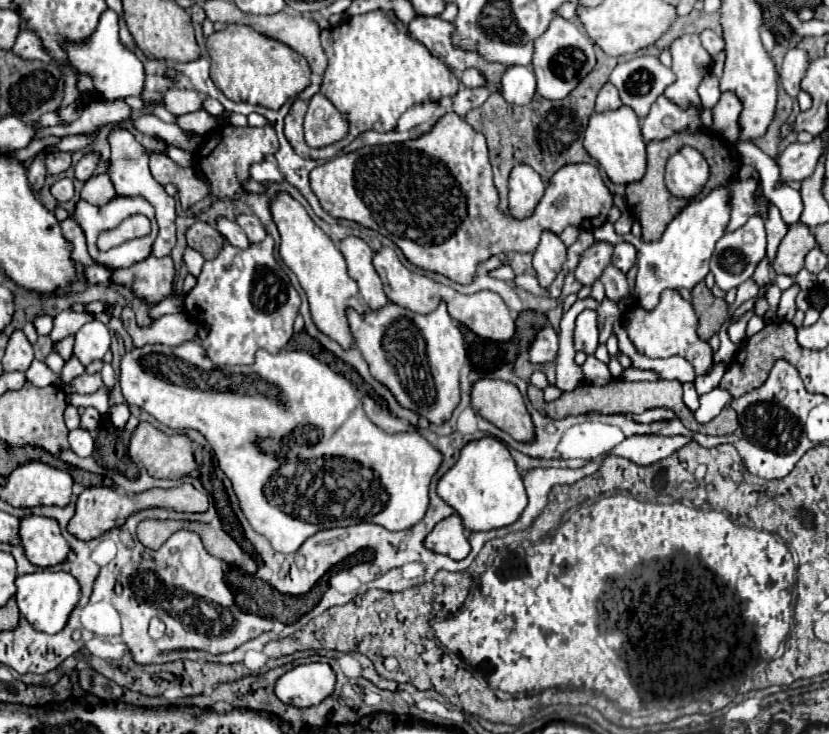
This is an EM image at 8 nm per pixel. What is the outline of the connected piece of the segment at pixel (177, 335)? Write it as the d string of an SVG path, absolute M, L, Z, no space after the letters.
M123 307L121 321L129 335L133 337L133 345L141 347L145 344L163 344L176 347L195 339L197 323L187 317L187 313L171 313L155 320L149 327L137 327L135 313L131 307Z

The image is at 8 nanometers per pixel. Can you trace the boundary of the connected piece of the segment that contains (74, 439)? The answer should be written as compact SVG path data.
M73 429L69 433L69 445L71 445L71 451L77 453L79 457L89 457L93 453L93 437L89 431L85 429Z

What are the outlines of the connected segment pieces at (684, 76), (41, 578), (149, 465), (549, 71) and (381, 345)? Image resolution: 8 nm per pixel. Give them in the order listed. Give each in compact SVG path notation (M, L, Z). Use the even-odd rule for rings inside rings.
M683 35L671 43L675 83L665 89L665 97L677 105L699 105L697 87L705 77L711 55L703 49L699 35Z
M45 569L45 571L21 575L21 577L17 577L15 585L17 585L15 599L17 599L21 615L31 623L33 629L37 629L41 633L49 633L49 635L59 633L67 625L69 615L73 613L73 609L81 597L81 587L79 587L77 579L63 571Z
M139 423L137 429L133 431L131 443L129 443L129 457L135 463L143 465L151 477L159 477L159 479L177 481L197 469L195 459L193 459L191 439L187 435L165 435L161 429L153 427L151 423Z
M555 17L547 31L535 41L535 55L533 55L533 69L537 75L537 93L545 99L563 99L571 89L579 85L583 77L591 73L595 67L595 45L585 35L583 27L577 21Z
M389 303L387 307L383 307L379 311L367 309L365 317L359 317L351 309L351 311L347 311L347 317L349 317L351 333L355 337L355 347L361 351L363 359L367 361L371 375L393 393L397 403L401 407L411 409L417 415L429 419L435 425L449 421L451 413L455 411L455 407L459 403L459 371L465 365L467 351L465 351L463 335L459 331L459 327L453 323L453 319L449 317L445 303L439 303L439 307L429 315L419 315L419 313L413 313L409 309Z

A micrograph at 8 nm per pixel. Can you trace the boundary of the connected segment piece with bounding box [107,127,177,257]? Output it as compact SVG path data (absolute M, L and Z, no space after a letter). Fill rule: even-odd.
M123 127L111 129L107 139L109 139L109 145L111 145L111 167L109 167L109 171L123 171L123 173L111 173L111 181L115 185L117 195L127 195L127 197L141 195L149 203L153 203L155 213L157 213L157 223L159 223L159 235L157 235L157 239L153 243L153 255L155 257L169 255L173 245L175 245L175 219L177 219L175 199L169 197L163 191L163 187L151 177L151 173L145 173L147 171L147 159L149 159L147 151L135 141L135 137L127 129L123 129Z

